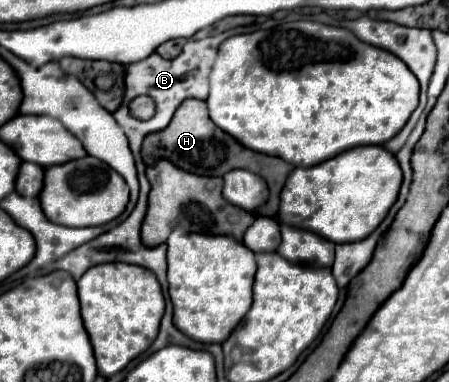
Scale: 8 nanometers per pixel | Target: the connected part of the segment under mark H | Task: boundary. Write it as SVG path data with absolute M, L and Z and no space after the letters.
M187 99L181 103L179 111L175 111L171 123L167 129L163 129L161 133L151 133L145 137L143 141L143 161L147 165L153 165L155 159L169 159L173 165L177 165L183 171L195 173L195 175L207 175L207 177L223 177L227 171L233 169L247 169L247 171L255 171L255 175L261 175L271 191L271 199L267 203L267 207L263 207L263 215L267 217L275 217L277 209L279 209L279 193L283 189L283 183L287 181L287 175L293 171L293 165L279 159L279 157L269 157L263 153L255 153L247 147L243 147L237 139L233 139L231 135L227 135L225 131L221 131L207 113L207 105L205 101L197 101L197 99Z

